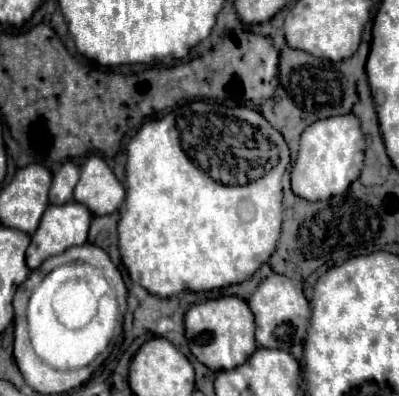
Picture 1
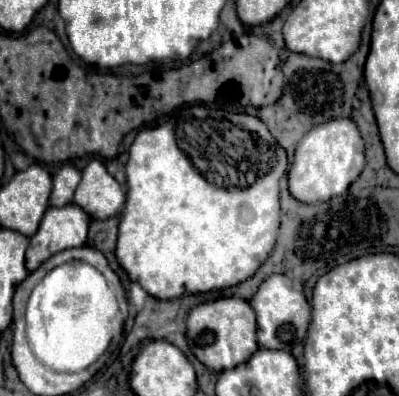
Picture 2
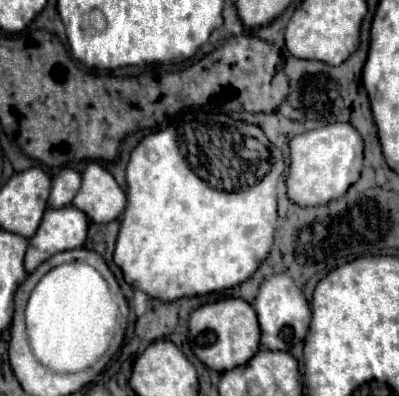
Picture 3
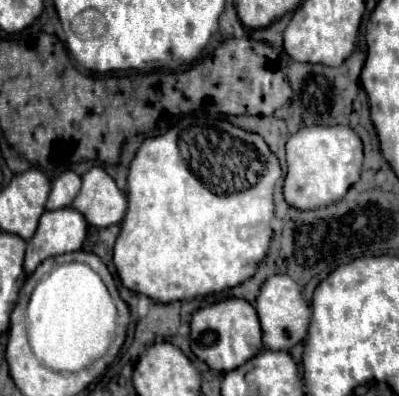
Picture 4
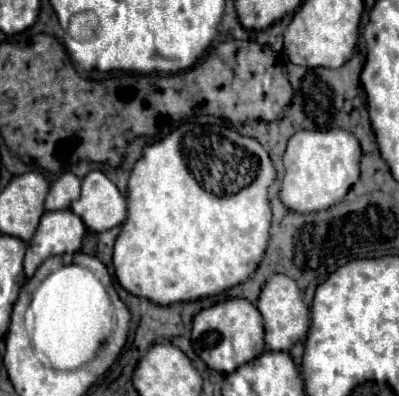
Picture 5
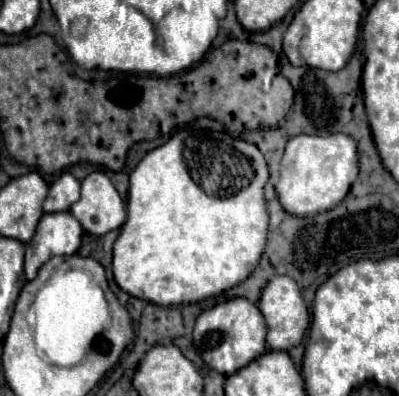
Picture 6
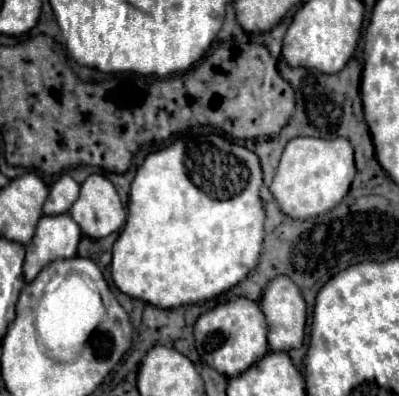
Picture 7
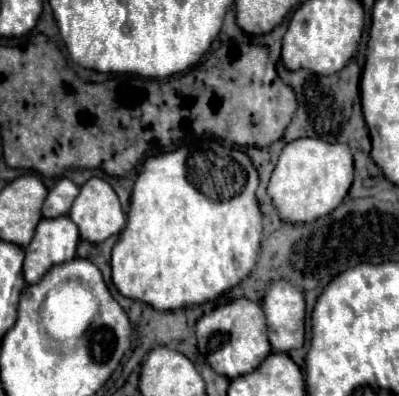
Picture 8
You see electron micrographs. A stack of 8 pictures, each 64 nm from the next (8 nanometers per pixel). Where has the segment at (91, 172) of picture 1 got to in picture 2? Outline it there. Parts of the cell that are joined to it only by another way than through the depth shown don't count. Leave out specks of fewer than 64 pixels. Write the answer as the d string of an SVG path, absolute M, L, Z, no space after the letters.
M90 160L82 170L82 180L74 192L74 202L84 208L90 218L106 220L120 212L126 194L100 160Z

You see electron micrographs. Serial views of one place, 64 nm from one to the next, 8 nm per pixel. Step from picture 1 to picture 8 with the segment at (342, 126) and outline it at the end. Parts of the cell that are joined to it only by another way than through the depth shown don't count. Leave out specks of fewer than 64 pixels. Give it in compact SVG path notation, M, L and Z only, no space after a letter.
M298 138L284 146L268 184L268 196L282 220L306 224L332 212L348 194L352 178L354 164L348 144L330 144L320 138Z

